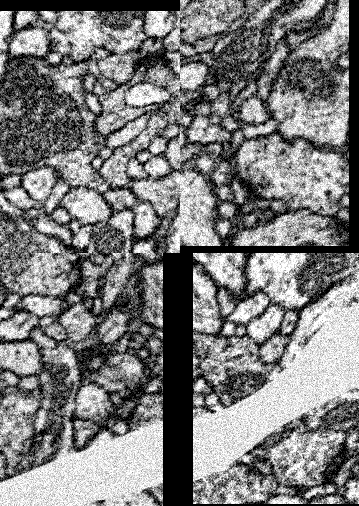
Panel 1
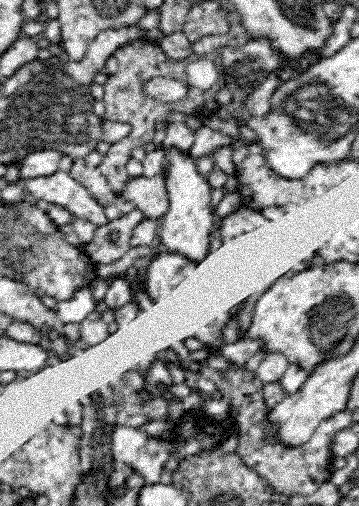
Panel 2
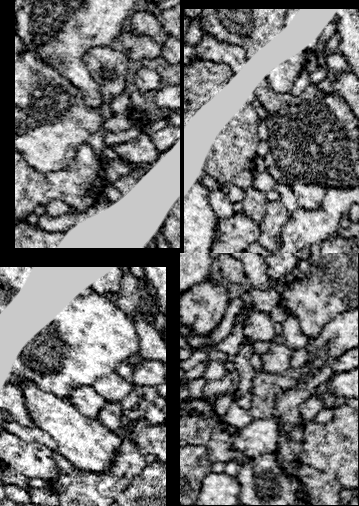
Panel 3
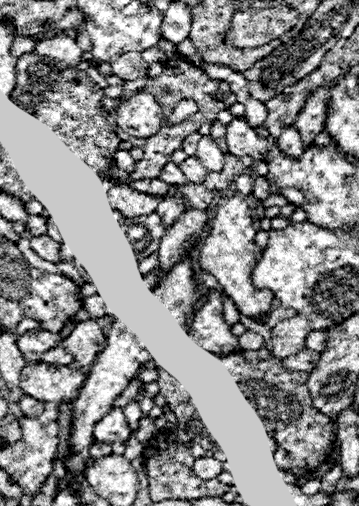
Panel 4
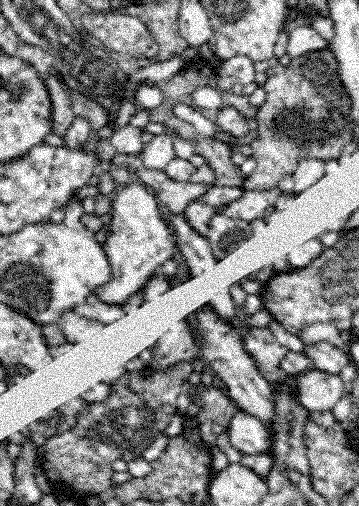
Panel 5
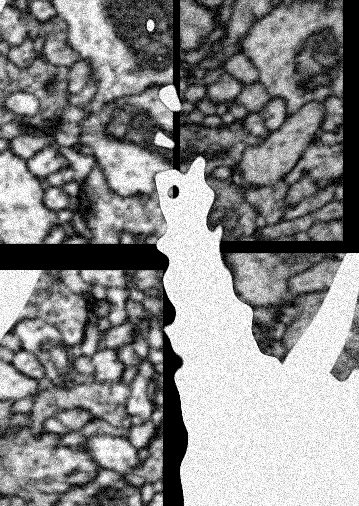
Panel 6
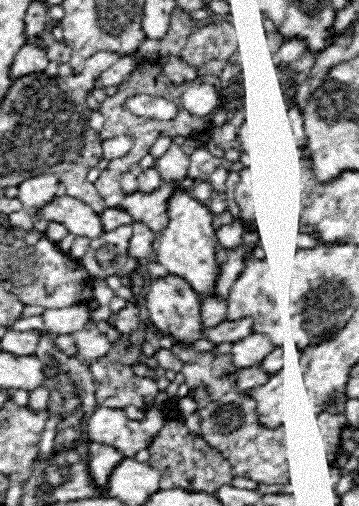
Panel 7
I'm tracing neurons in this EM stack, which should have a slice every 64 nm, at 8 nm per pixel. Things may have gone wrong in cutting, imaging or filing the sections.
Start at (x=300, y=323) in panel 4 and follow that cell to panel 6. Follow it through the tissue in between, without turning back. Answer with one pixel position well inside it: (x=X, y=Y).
(x=254, y=96)

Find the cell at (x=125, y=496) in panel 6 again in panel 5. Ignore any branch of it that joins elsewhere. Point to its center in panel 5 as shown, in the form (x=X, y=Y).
(x=262, y=463)

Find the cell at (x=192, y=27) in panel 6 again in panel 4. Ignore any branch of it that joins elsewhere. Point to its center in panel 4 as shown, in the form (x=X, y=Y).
(x=208, y=333)

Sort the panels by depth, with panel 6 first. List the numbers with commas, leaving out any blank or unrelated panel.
6, 3, 2, 7, 1, 5, 4

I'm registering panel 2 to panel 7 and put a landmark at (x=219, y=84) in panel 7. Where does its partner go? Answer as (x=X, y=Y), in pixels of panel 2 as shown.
(x=218, y=63)

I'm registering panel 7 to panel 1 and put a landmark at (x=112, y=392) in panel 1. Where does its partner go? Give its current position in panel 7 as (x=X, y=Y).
(x=133, y=414)

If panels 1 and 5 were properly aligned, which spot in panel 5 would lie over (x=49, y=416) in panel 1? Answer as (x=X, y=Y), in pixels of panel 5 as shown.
(x=297, y=455)

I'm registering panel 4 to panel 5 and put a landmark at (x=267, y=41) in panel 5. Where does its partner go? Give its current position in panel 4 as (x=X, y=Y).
(x=100, y=40)

